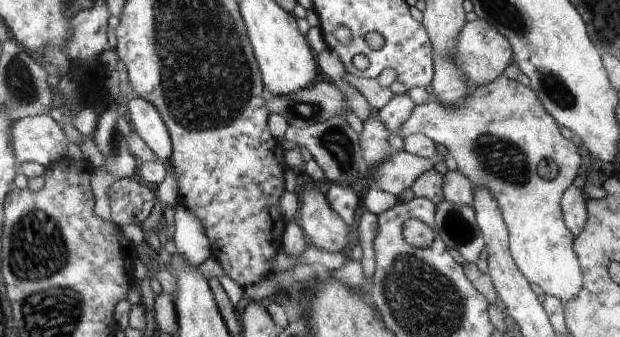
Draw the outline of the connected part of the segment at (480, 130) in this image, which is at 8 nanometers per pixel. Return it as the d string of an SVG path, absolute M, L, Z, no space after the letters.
M500 75L492 82L489 82L489 84L485 84L485 86L476 86L472 90L472 93L469 94L459 106L445 106L445 104L439 102L439 98L435 97L433 100L429 100L429 102L417 104L417 106L413 108L409 119L403 124L401 130L403 130L403 132L401 132L401 139L420 133L431 138L431 140L435 142L435 145L444 145L453 157L457 171L461 172L461 174L471 182L472 186L485 188L485 190L489 190L489 194L493 194L493 200L497 200L497 206L499 206L499 210L501 210L501 218L503 218L503 222L505 222L505 226L507 226L510 254L517 268L519 268L519 271L525 276L525 280L527 280L529 284L536 284L546 295L553 296L561 300L561 302L567 302L573 300L573 298L577 298L577 294L581 292L583 274L579 260L577 259L577 254L574 252L574 235L566 228L563 222L561 198L565 190L573 185L573 182L578 176L578 170L582 166L581 156L579 155L577 145L561 136L560 126L557 125L557 122L547 113L547 110L543 107L543 102L541 102L537 94L535 94L530 87L525 87L517 80L512 80L507 78L507 76Z

